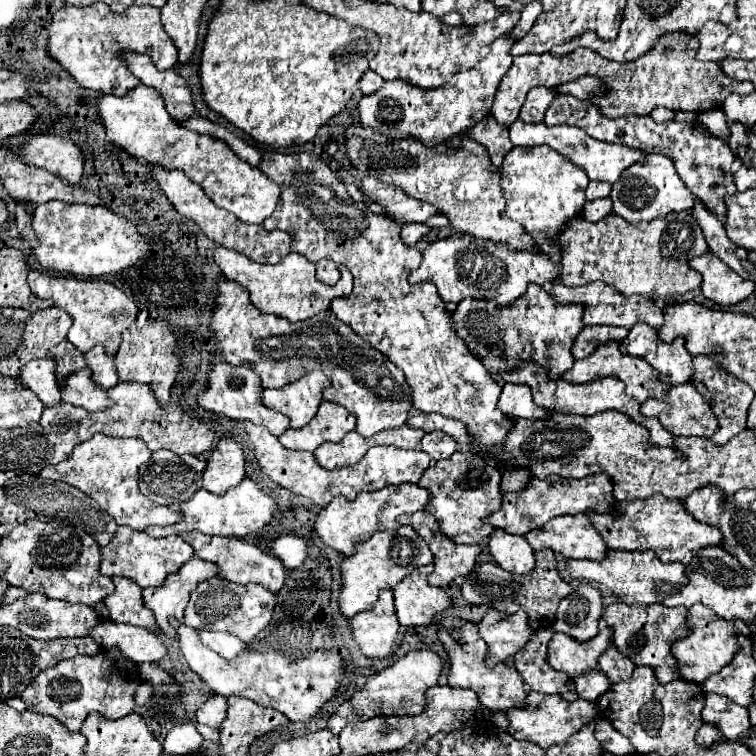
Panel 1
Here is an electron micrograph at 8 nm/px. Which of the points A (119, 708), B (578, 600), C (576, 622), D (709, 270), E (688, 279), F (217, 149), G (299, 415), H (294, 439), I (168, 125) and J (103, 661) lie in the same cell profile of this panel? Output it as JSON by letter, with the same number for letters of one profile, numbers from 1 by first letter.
{"A":1,"B":2,"C":2,"D":3,"E":4,"F":5,"G":6,"H":7,"I":5,"J":1}

